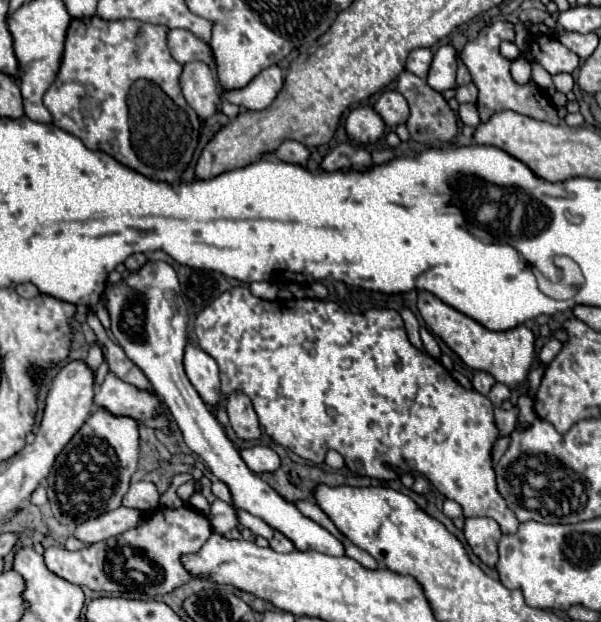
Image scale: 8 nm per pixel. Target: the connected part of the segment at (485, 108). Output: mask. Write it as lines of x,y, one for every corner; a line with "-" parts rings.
495,22
487,28
483,28
479,32
479,36
471,42
465,44
463,52
459,54
459,58
463,60
463,64
467,66
467,70
471,72
473,84
479,88
479,100
477,100
477,108
479,108
479,116
481,122
487,122
495,112
503,112
503,110
513,110
517,114
535,118
535,120
543,120
549,124
559,124
555,106
551,104
551,100
539,92
539,88
535,86
535,82
529,82
525,86
519,86
513,82
511,74
509,74
509,60
505,60
499,54
499,42
501,40
513,40
515,38
515,30
511,24
507,22

